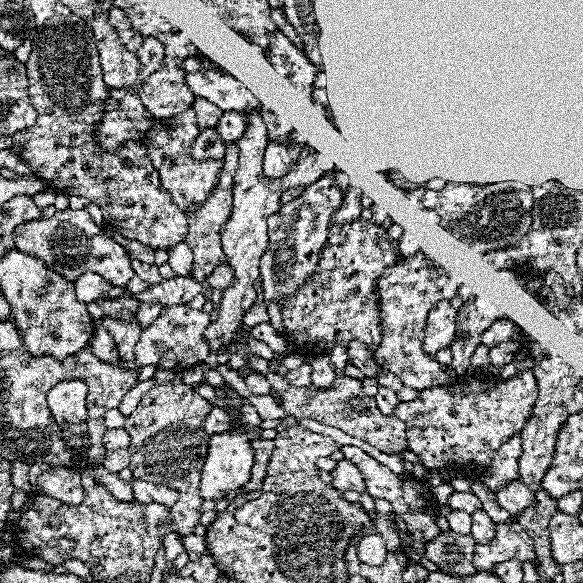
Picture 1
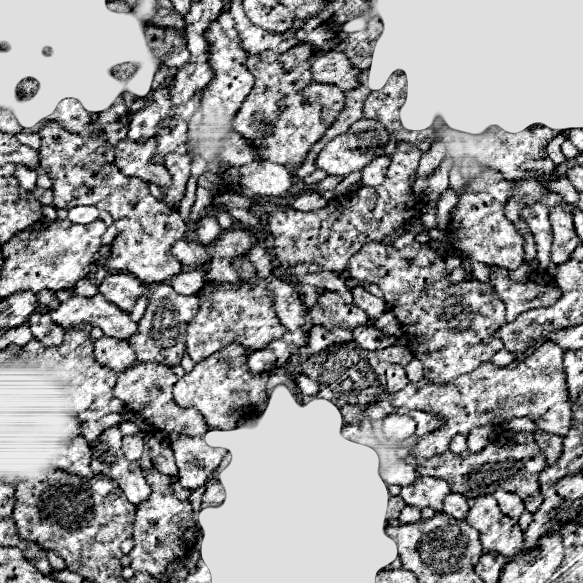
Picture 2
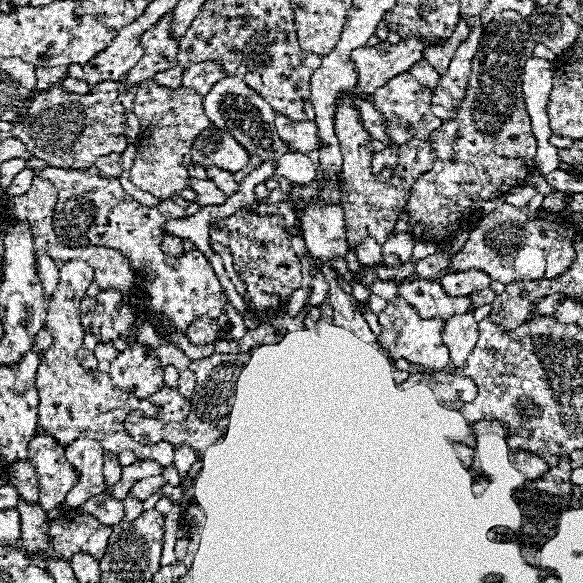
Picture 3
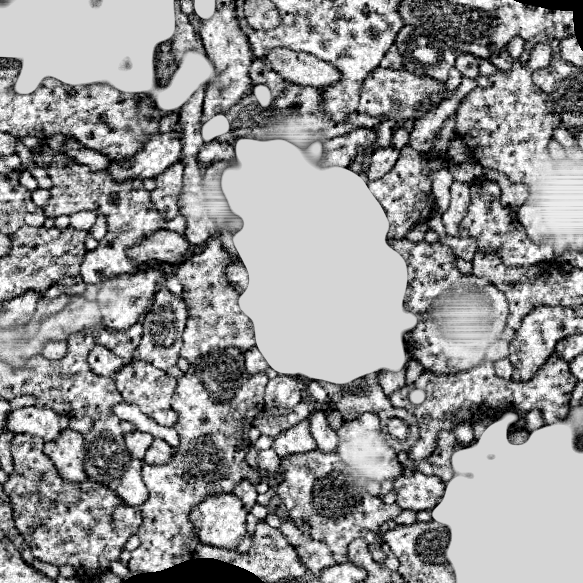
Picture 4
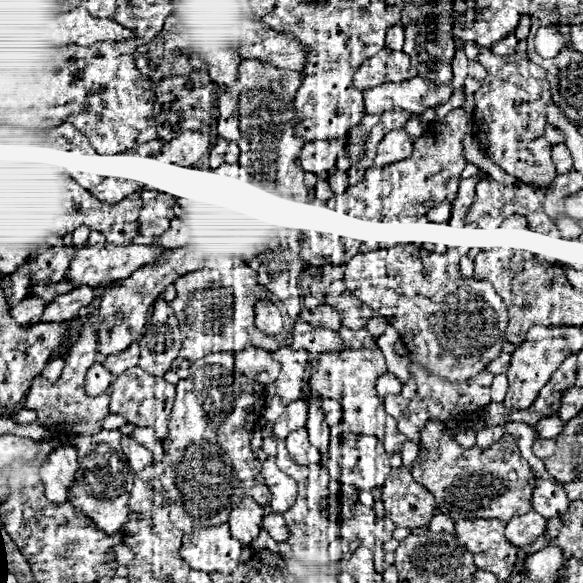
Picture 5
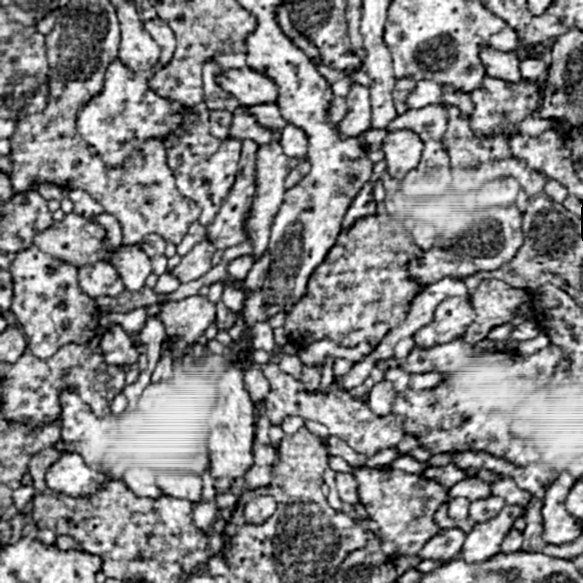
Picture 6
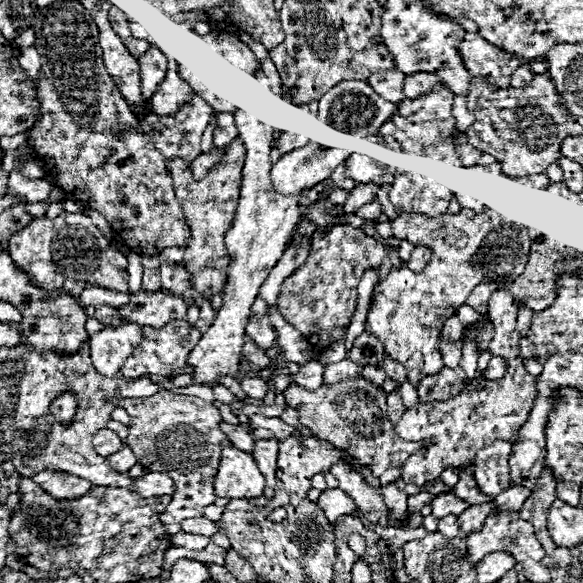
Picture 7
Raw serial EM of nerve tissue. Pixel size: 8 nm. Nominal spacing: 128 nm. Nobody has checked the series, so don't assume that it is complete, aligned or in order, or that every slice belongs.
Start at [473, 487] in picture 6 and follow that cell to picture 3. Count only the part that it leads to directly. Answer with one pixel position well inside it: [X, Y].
[146, 487]

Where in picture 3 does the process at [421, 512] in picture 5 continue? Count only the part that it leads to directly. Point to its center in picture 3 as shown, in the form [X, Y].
[133, 508]

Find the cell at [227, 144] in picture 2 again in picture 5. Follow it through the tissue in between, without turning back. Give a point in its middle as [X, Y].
[187, 150]

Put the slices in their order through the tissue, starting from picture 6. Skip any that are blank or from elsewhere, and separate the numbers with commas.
6, 1, 7, 3, 2, 4, 5

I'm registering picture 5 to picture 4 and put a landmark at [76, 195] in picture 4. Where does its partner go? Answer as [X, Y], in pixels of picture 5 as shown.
[75, 201]

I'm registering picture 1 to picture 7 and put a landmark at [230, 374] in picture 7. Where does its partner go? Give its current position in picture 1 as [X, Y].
[232, 363]

